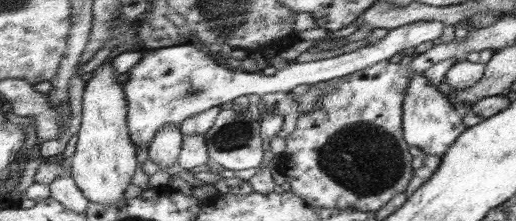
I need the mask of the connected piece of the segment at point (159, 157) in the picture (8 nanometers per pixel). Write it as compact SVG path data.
M169 124L158 131L158 135L151 139L148 156L155 162L159 168L167 170L179 160L181 152L183 134L180 132L180 126Z

